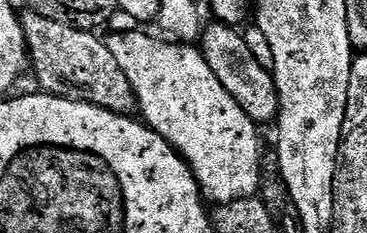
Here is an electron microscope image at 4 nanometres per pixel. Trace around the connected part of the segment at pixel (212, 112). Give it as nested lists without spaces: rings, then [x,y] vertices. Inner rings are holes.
[[[143,29],[112,32],[107,35],[106,41],[110,52],[114,52],[114,60],[118,60],[122,72],[126,72],[126,80],[130,80],[130,88],[136,93],[139,113],[144,113],[143,121],[184,157],[209,203],[223,204],[253,197],[260,189],[262,161],[257,123],[252,122],[250,116],[238,108],[234,96],[222,88],[222,80],[210,72],[210,64],[206,64],[203,53],[195,45],[165,40],[163,37],[151,38],[140,30]]]

